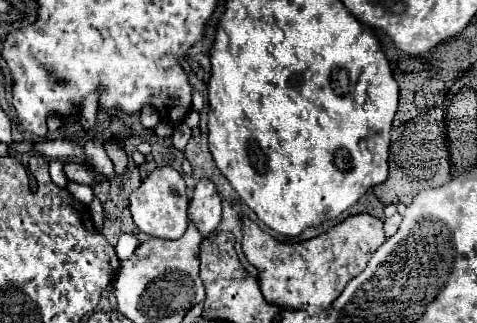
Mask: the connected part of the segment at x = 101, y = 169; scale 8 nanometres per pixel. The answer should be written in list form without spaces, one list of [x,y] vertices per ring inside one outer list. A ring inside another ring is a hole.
[[[86,141],[84,143],[84,155],[86,155],[86,163],[92,165],[92,169],[104,177],[110,177],[114,173],[112,161],[108,159],[106,151],[104,151],[104,143],[102,141]]]

